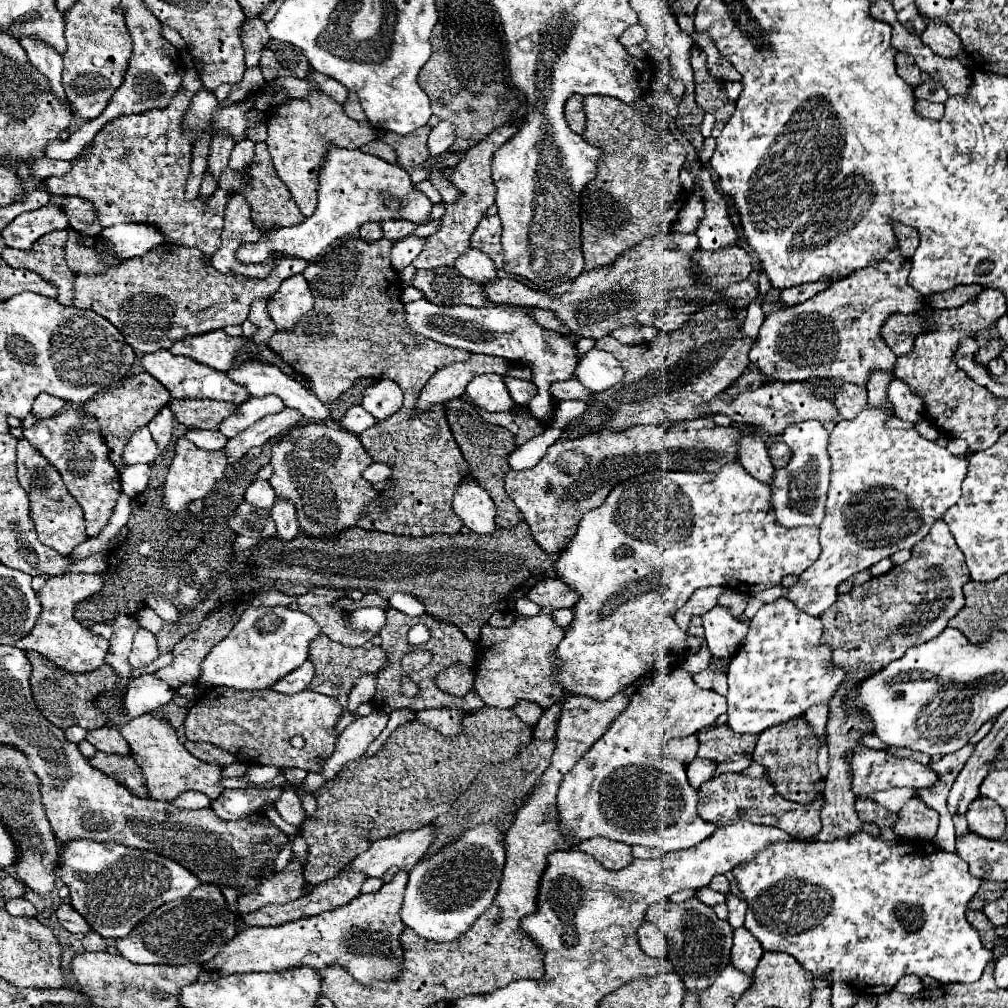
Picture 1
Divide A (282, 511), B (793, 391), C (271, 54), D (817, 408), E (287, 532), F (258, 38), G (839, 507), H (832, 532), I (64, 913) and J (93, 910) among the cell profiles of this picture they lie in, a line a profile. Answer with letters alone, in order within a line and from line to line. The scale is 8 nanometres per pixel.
A E
B D
C
F
G H
I
J

